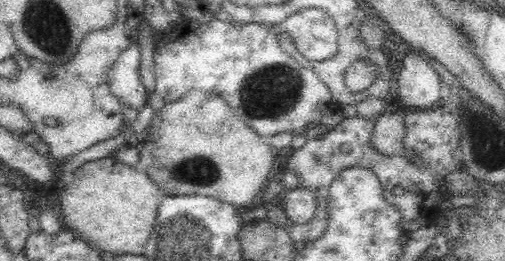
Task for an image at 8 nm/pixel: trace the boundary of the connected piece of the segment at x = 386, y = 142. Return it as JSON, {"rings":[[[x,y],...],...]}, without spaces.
{"rings":[[[401,110],[386,111],[380,115],[373,128],[373,147],[378,153],[390,157],[403,157],[415,166],[424,166],[424,161],[415,151],[407,151],[403,146],[403,138],[406,134],[405,112]]]}

